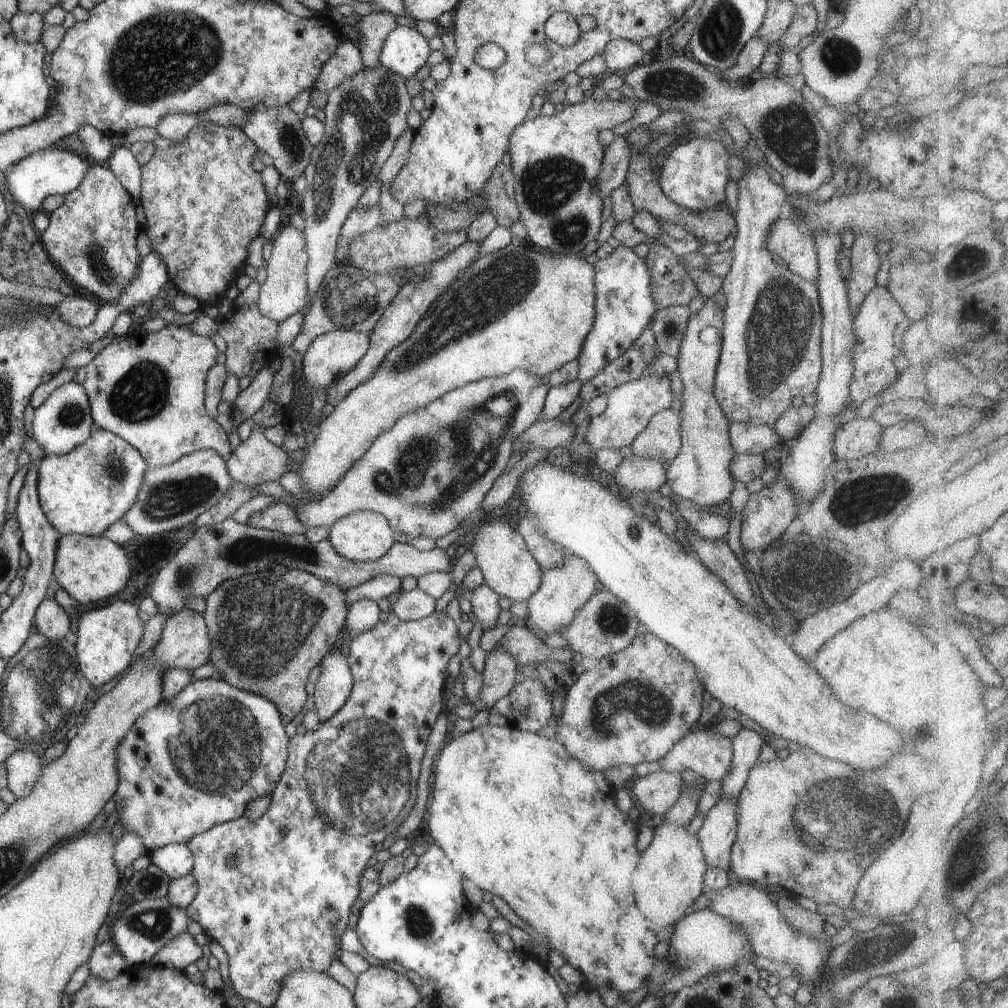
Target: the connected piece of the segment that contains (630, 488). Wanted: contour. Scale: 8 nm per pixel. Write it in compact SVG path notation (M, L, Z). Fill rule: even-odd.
M629 455L622 459L619 468L612 473L614 482L624 487L633 498L637 492L659 490L665 483L667 466L656 463L647 457Z

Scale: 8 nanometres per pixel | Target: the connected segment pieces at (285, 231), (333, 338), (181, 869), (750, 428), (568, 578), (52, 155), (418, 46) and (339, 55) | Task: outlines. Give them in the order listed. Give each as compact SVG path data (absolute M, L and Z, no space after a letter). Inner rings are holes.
M292 224L282 228L280 233L274 236L272 246L272 256L267 260L267 278L259 290L258 306L265 317L279 323L310 304L307 293L307 262L309 258L304 231Z
M338 328L335 331L328 331L327 333L318 335L309 344L308 350L303 354L303 358L300 361L303 364L302 376L315 392L315 397L310 403L311 407L307 414L310 422L320 422L325 417L322 410L324 410L324 405L327 403L327 398L325 397L326 387L331 382L334 382L335 378L346 374L358 364L358 361L361 360L369 349L369 342L369 333Z
M170 843L148 855L171 879L186 876L193 869L194 857L187 844Z
M746 423L729 424L729 441L737 454L763 454L765 450L784 443L773 426Z
M566 552L566 554L561 565L543 569L538 590L531 594L528 599L529 612L522 623L526 626L525 623L527 622L526 627L529 629L532 626L533 630L531 631L533 633L537 634L537 630L546 632L546 634L559 633L559 630L574 618L575 612L581 609L601 587L598 576L582 557L570 552Z
M48 147L29 154L6 170L5 181L12 193L12 201L24 207L32 215L42 210L42 201L51 194L65 195L80 186L89 169L85 156L73 152L70 148L58 150Z
M398 25L384 39L380 63L407 79L429 63L430 54L428 39L416 27Z
M340 33L336 50L323 64L318 78L314 81L313 89L327 92L338 86L343 78L356 74L364 67L360 49L350 39Z

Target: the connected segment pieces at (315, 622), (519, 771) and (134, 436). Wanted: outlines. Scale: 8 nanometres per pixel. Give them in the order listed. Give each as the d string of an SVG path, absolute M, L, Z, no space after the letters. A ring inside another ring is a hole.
M287 569L283 575L272 570L227 579L205 598L203 612L211 642L209 662L219 671L215 676L230 686L272 701L280 711L284 726L296 720L294 716L301 712L308 700L304 689L308 672L333 648L345 626L349 611L345 604L346 591L337 584L323 581L300 569Z
M483 725L474 727L470 732L458 734L453 740L443 746L438 760L435 760L434 790L432 802L428 806L428 830L435 843L447 853L454 867L470 882L473 882L484 893L493 894L510 904L512 910L537 932L548 937L548 948L560 952L566 963L571 964L576 970L582 970L586 976L586 988L598 989L599 986L614 986L621 995L632 992L644 984L644 978L649 973L649 968L654 962L654 948L662 941L671 938L672 931L656 922L646 920L632 896L632 872L639 863L642 853L636 849L636 839L640 823L630 819L628 813L618 810L615 799L615 789L604 778L600 771L587 771L581 762L570 758L564 745L558 738L547 738L512 726L497 727L496 725Z
M178 292L174 298L172 306L172 315L171 320L168 321L168 324L164 326L160 331L146 334L143 332L136 332L130 338L124 336L123 340L120 342L113 342L106 346L99 354L94 356L94 359L86 366L80 367L74 377L74 381L78 384L81 384L86 389L86 394L89 398L89 403L91 406L91 413L95 427L100 429L106 429L112 431L114 434L117 434L120 438L126 440L127 443L130 443L135 449L139 450L139 453L142 455L142 458L146 461L148 467L155 467L160 465L169 465L173 462L176 462L179 458L182 458L184 455L190 454L194 451L212 449L218 453L224 460L226 460L233 451L230 443L228 442L228 433L224 428L209 414L206 408L204 407L204 389L205 382L207 379L207 372L216 364L216 358L219 355L218 348L215 346L212 338L207 335L207 333L193 333L189 329L189 325L186 325L182 320L183 316L188 314L190 311L199 309L204 312L204 314L209 317L213 317L217 320L218 315L218 305L206 305L202 306L201 302L198 299L195 299L193 296L184 294L183 292Z

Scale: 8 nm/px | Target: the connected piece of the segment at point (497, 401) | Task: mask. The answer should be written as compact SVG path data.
M522 369L501 377L488 377L455 388L416 412L403 416L350 467L332 491L320 499L299 506L295 516L305 527L330 528L339 518L354 511L374 511L387 518L395 534L423 537L429 543L459 527L472 512L481 508L484 496L508 466L514 439L542 417L547 378L538 378Z

